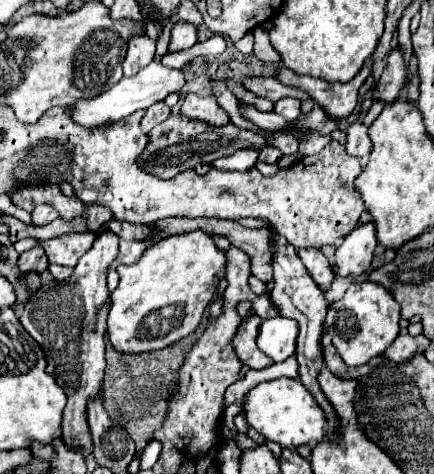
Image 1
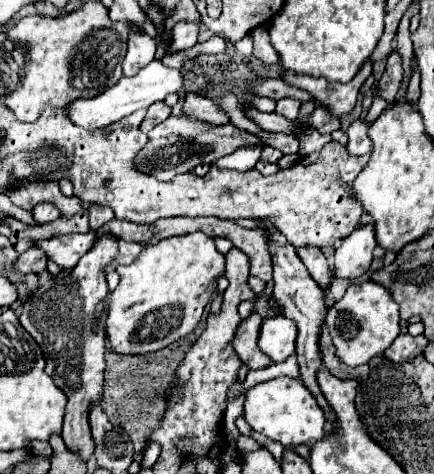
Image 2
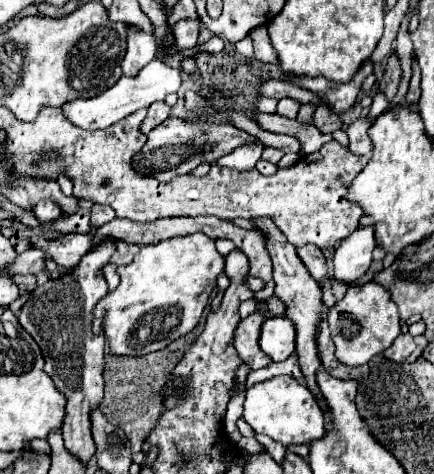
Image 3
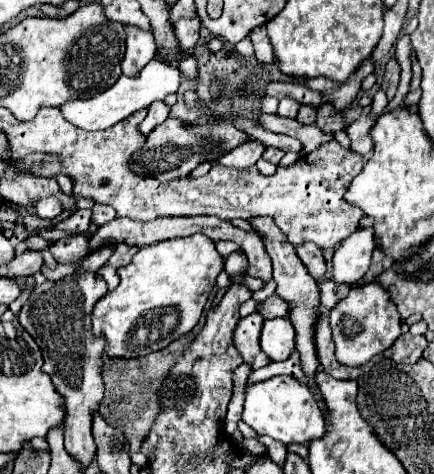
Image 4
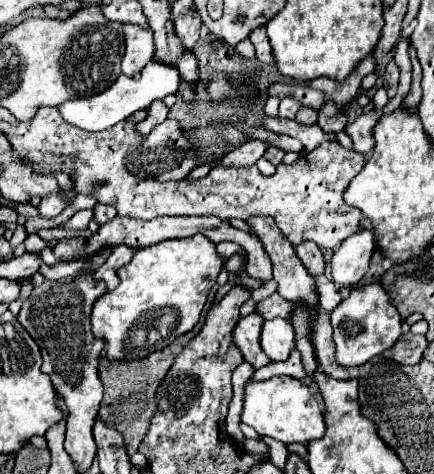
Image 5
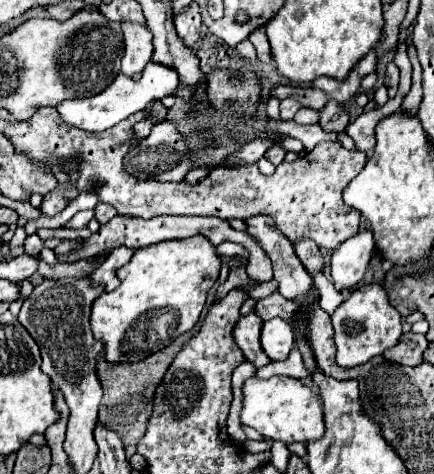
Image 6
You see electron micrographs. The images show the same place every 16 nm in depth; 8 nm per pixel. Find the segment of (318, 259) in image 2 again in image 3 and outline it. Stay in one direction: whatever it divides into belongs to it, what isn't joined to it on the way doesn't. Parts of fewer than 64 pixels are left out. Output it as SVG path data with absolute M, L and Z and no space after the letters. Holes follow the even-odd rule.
M302 246L302 248L298 248L298 256L300 256L300 260L304 262L304 266L308 268L310 276L312 276L318 284L330 282L328 264L326 264L326 258L324 258L324 254L322 254L320 248L316 248L316 246Z

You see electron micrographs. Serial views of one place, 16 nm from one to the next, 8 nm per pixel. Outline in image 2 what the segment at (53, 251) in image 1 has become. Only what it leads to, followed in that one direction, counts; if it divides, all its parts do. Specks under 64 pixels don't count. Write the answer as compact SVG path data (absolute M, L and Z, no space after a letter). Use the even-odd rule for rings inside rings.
M86 232L85 234L72 233L61 235L50 240L34 239L36 246L42 248L48 258L60 266L70 266L74 268L80 260L80 256L84 256L84 252L88 252L94 244L96 234L94 232Z

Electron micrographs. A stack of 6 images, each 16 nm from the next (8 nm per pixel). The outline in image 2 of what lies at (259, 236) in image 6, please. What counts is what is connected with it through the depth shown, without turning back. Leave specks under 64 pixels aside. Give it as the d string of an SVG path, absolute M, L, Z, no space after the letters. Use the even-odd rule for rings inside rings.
M264 220L264 228L270 232L270 252L272 252L272 260L274 260L274 290L272 290L272 300L276 300L276 304L280 304L282 316L292 318L298 324L298 338L296 338L296 356L298 356L298 364L300 364L300 378L304 382L304 386L312 392L312 396L316 398L316 402L320 404L320 408L324 410L326 418L330 420L332 428L336 424L334 412L328 404L328 400L324 398L316 374L318 370L324 366L322 356L320 356L320 332L322 332L322 322L326 318L326 302L324 302L324 292L318 288L318 284L312 280L312 276L308 274L308 270L304 268L300 256L296 254L296 248L292 244L288 244L288 240L268 222Z

